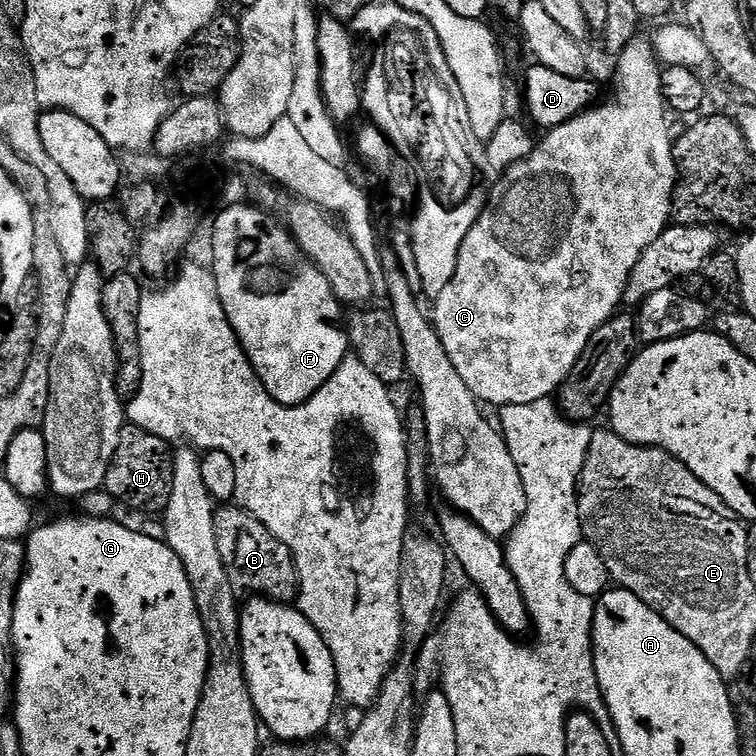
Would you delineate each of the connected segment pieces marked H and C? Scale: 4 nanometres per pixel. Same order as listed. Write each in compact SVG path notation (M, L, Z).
M125 423L118 438L118 450L114 450L114 458L104 479L103 491L109 492L117 505L124 507L125 504L136 512L146 512L142 514L160 514L170 502L170 490L174 490L173 445L167 440L158 438L158 434L150 434L150 430L142 430L137 424Z
M643 38L632 40L630 46L619 53L617 60L620 61L616 64L616 85L612 88L612 97L605 104L597 103L570 122L547 129L543 133L544 141L541 144L539 141L528 157L499 173L497 180L500 181L493 188L491 185L480 217L458 250L458 266L454 266L454 278L450 278L450 286L446 286L446 290L434 298L436 309L430 312L432 325L436 328L438 338L442 338L442 346L446 346L450 362L454 362L454 370L458 370L462 382L470 386L470 394L474 394L481 405L496 404L497 409L522 406L549 399L559 393L570 370L574 370L574 362L582 358L582 350L586 350L586 342L590 342L594 330L617 315L619 308L616 307L621 307L626 282L634 266L638 266L638 258L642 258L646 246L662 235L673 219L672 187L676 185L676 167L672 157L674 140L671 135L668 137L668 124L664 121L666 105L660 85L662 65L656 59L651 43Z

